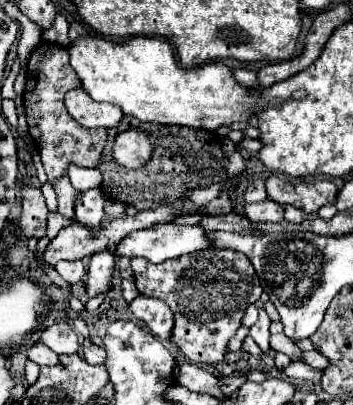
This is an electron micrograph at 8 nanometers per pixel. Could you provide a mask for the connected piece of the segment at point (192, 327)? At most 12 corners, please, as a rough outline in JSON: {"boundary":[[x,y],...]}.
{"boundary":[[208,248],[132,258],[140,294],[172,310],[194,364],[224,362],[262,294],[250,260]]}

